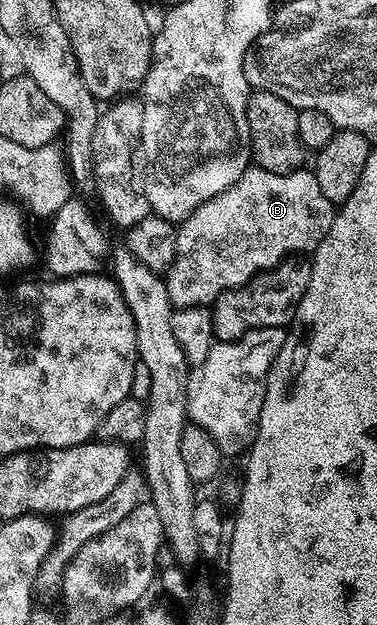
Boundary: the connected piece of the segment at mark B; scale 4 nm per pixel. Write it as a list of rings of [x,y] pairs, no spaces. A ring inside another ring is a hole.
[[[253,164],[247,166],[234,186],[220,192],[220,196],[212,196],[212,200],[193,210],[177,227],[176,252],[164,275],[171,307],[209,307],[225,290],[242,286],[260,271],[270,270],[287,256],[302,256],[305,250],[306,253],[314,251],[332,228],[335,213],[335,203],[320,192],[320,184],[309,169],[277,174]]]

